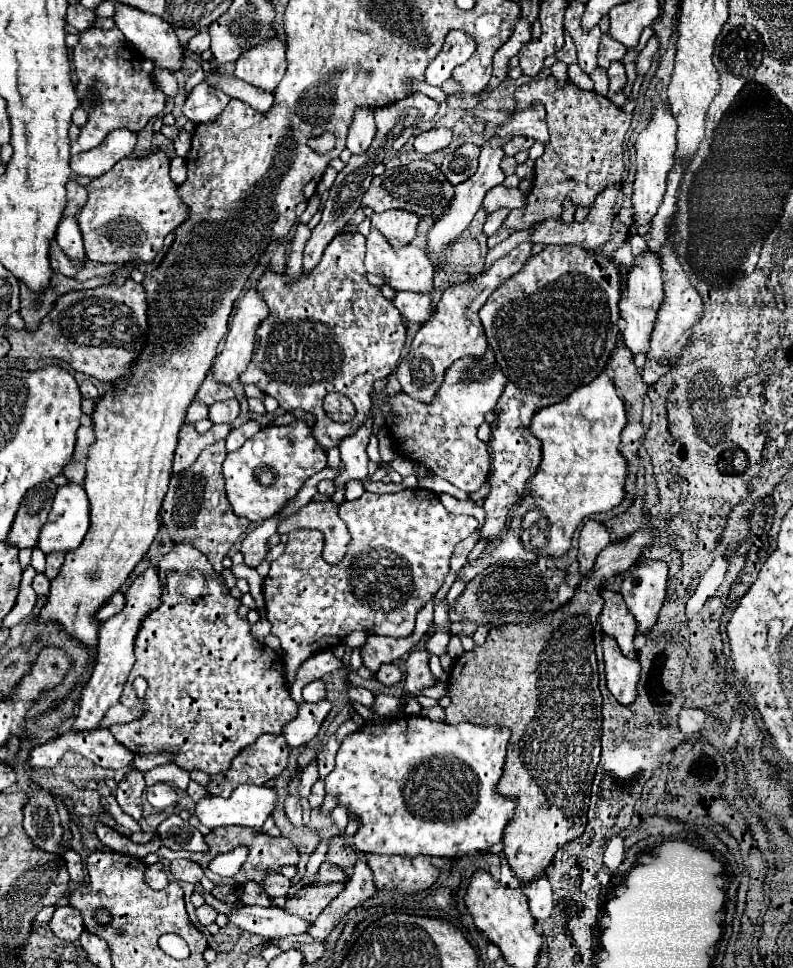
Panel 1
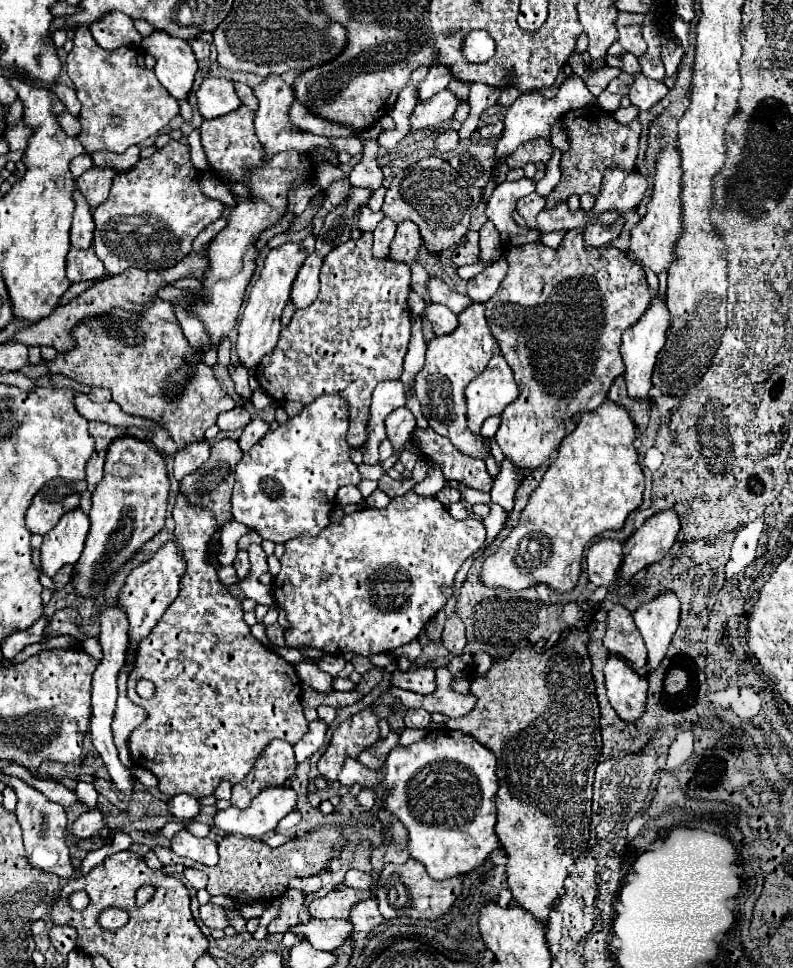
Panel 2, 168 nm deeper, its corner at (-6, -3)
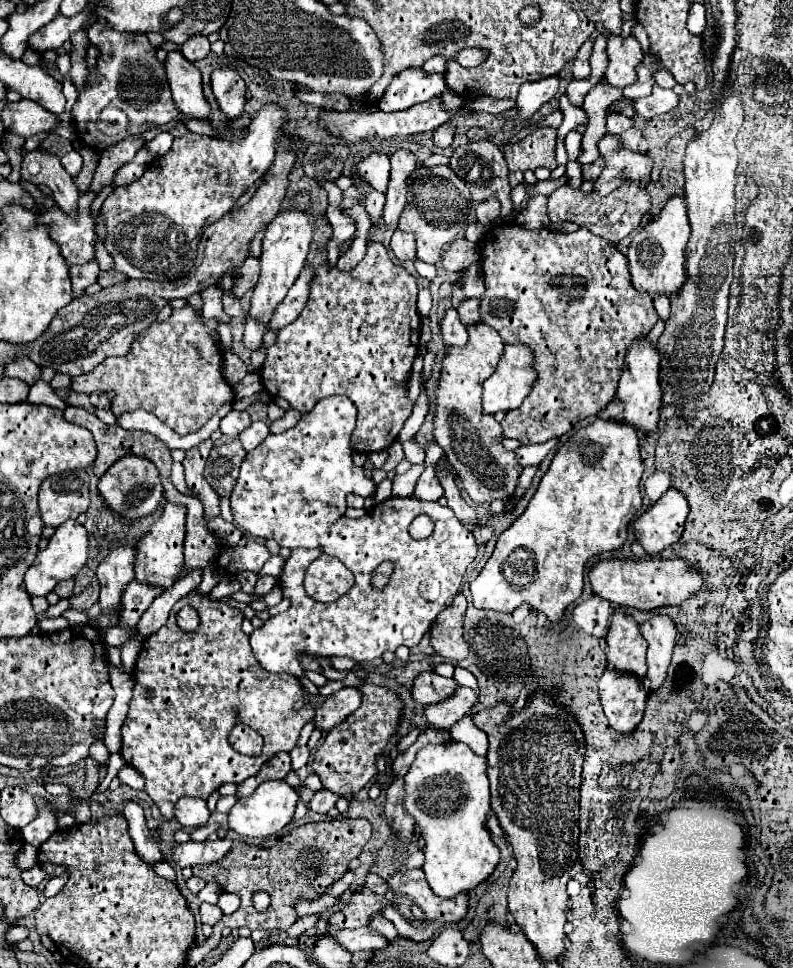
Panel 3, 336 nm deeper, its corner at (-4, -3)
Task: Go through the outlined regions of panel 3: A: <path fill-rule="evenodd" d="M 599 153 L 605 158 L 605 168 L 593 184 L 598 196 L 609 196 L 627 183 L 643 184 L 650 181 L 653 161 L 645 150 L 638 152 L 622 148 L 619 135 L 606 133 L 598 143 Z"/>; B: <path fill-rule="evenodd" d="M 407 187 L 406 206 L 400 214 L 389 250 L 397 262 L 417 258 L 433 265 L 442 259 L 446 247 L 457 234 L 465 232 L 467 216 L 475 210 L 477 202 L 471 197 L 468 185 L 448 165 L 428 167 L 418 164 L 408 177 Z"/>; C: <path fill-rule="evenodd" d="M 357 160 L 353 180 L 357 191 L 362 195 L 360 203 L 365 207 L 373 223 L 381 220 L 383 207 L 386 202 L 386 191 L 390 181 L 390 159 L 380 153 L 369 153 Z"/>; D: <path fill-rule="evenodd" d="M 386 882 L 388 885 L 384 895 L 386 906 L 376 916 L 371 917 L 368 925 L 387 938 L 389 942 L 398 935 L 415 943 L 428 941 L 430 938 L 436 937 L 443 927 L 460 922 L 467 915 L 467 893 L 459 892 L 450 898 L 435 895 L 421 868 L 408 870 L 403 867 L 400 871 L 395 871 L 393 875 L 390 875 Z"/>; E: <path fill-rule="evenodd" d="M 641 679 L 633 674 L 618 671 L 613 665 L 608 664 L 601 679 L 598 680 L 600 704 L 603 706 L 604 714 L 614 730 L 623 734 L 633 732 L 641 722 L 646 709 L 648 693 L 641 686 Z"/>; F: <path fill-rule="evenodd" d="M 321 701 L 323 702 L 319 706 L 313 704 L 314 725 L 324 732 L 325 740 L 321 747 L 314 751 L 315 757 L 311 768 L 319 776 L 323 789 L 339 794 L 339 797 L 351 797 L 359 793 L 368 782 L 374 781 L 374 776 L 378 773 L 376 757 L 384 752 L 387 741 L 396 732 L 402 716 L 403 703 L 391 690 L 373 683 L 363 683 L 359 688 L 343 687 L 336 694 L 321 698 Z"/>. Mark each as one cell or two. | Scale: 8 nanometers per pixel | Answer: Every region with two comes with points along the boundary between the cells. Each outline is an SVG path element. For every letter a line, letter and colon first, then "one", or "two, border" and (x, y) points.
A: one
B: two, border (397, 229), (409, 231), (414, 236), (416, 257)
C: two, border (355, 180), (358, 178), (366, 179), (379, 191), (385, 193)
D: two, border (379, 914), (393, 925), (398, 934)
E: one
F: two, border (359, 688), (361, 701), (358, 707), (325, 734)

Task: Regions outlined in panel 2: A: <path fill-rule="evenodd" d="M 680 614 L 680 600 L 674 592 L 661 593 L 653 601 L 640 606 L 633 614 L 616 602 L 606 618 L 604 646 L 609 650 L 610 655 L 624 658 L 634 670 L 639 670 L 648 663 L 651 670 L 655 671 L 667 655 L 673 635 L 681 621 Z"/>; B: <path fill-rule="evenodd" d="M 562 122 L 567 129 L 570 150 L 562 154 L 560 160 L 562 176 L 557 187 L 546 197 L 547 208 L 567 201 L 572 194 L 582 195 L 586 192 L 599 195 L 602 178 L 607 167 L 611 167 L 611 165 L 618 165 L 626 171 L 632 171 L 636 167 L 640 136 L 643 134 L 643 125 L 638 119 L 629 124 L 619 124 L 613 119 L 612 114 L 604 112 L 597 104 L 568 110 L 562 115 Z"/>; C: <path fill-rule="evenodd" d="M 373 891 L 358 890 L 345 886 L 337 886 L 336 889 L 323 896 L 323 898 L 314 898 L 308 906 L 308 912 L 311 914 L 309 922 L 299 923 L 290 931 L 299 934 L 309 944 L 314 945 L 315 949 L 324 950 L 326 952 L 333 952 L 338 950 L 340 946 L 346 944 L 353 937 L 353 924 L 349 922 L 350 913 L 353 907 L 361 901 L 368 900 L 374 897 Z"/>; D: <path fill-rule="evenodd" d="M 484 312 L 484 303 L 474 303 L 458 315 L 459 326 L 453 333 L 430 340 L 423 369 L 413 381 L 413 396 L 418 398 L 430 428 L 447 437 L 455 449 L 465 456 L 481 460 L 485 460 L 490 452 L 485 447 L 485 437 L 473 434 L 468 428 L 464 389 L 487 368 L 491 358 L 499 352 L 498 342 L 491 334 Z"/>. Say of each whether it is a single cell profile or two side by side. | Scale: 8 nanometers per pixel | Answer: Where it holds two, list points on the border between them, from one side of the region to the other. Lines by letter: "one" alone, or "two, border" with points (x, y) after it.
A: two, border (633, 614), (634, 623), (646, 647), (648, 662)
B: one
C: two, border (311, 917), (317, 919), (347, 919)
D: one

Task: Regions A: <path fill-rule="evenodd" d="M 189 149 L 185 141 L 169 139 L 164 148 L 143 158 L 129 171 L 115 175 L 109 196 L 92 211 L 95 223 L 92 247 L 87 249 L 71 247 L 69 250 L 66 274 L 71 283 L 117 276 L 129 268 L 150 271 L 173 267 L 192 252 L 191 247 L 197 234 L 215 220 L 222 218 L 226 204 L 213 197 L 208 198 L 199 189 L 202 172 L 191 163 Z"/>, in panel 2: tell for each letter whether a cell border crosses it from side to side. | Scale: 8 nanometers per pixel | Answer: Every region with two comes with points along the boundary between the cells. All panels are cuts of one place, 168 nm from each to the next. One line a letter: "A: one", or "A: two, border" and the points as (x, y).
A: two, border (92, 246), (96, 257), (103, 265), (106, 275)

